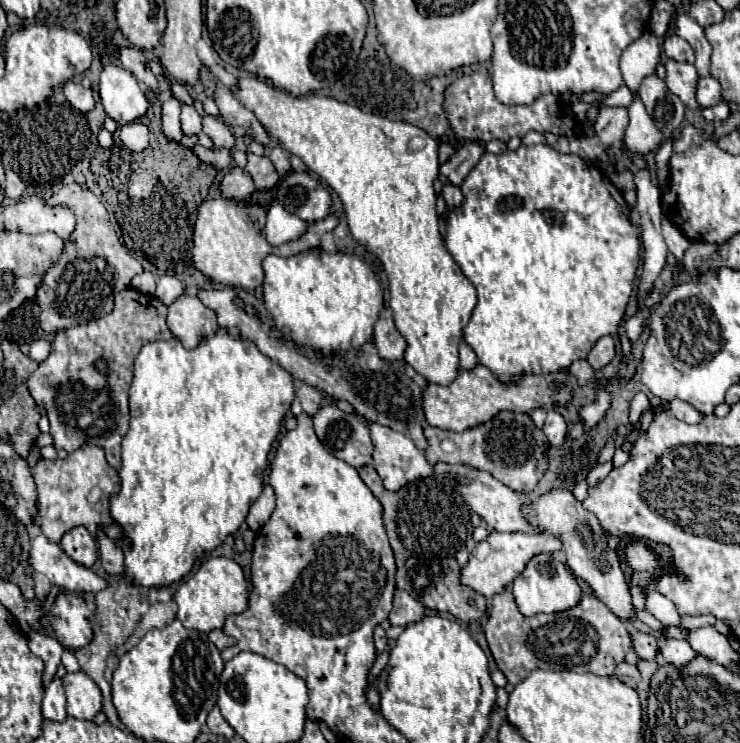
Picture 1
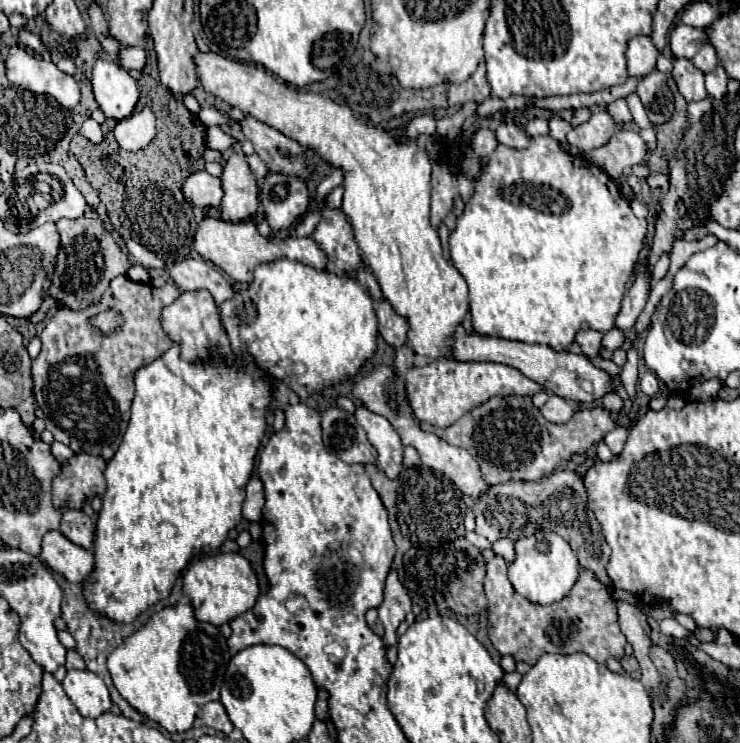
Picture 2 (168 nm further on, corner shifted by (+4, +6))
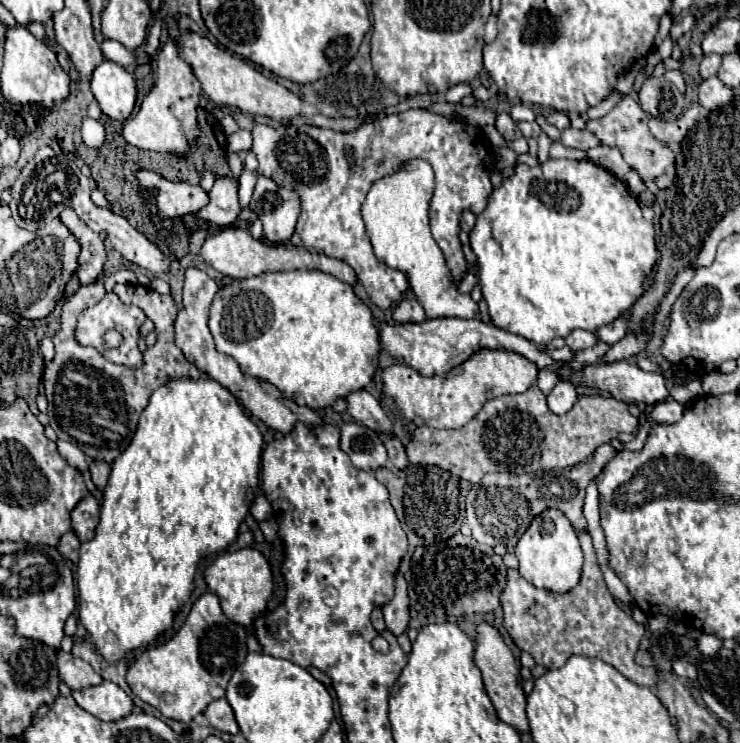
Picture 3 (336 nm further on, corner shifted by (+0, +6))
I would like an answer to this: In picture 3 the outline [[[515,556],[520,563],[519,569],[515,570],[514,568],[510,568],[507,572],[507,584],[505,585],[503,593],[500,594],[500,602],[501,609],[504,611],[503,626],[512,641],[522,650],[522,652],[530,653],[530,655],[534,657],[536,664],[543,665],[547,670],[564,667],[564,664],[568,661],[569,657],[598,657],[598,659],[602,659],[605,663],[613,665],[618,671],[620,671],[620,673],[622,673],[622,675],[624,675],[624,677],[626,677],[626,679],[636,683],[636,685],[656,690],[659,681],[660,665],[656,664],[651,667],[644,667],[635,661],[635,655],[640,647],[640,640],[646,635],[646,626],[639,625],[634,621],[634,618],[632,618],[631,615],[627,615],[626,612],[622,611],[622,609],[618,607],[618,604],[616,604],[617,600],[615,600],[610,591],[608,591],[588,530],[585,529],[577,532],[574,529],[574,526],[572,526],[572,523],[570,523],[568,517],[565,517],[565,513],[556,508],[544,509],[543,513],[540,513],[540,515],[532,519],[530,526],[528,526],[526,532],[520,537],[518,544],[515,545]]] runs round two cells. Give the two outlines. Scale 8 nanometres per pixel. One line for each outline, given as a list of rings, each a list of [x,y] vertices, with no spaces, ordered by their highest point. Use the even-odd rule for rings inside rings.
[[[556,508],[544,509],[543,513],[532,519],[515,545],[515,556],[520,563],[517,571],[536,588],[566,593],[578,585],[584,561],[580,540],[568,517]]]
[[[588,530],[577,532],[583,551],[583,566],[581,576],[576,587],[566,593],[556,593],[549,589],[536,588],[520,575],[519,571],[510,568],[507,572],[507,584],[500,594],[501,609],[504,611],[503,626],[512,641],[522,650],[534,657],[536,664],[543,665],[547,670],[564,667],[569,657],[598,657],[605,663],[613,665],[626,679],[640,685],[656,690],[659,681],[660,665],[644,667],[635,661],[635,655],[640,647],[640,640],[646,635],[646,626],[639,625],[631,615],[622,611],[610,591],[607,589],[600,564]]]

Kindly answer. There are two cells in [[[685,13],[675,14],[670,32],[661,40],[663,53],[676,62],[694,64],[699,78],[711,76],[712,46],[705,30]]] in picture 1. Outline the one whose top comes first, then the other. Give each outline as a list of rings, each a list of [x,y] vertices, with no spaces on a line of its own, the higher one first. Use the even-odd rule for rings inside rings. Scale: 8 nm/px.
[[[680,10],[675,14],[670,31],[686,39],[692,46],[695,53],[694,67],[697,69],[699,78],[711,76],[712,46],[706,37],[705,30],[685,13],[686,11]]]
[[[670,31],[661,41],[663,53],[665,53],[666,57],[674,59],[676,62],[694,64],[695,53],[686,39],[682,39],[682,37]]]

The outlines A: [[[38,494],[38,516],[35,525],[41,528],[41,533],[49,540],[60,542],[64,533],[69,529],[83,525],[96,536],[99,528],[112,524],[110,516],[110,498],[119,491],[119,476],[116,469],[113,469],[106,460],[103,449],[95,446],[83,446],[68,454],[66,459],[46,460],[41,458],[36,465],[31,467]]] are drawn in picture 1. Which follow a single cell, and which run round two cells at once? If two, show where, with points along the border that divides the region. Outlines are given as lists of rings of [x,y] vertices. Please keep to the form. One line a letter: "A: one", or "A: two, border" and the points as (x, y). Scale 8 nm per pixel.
A: one

